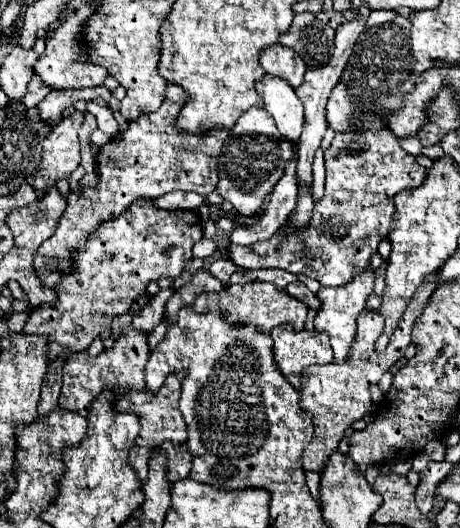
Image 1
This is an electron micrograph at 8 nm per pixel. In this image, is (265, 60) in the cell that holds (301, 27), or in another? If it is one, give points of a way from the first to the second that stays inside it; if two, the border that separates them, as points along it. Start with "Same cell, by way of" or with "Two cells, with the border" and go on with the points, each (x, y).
Two cells, with the border (279, 43), (282, 44), (282, 46), (293, 48), (296, 52), (298, 52), (298, 54), (301, 54), (302, 58), (305, 60), (307, 69)

